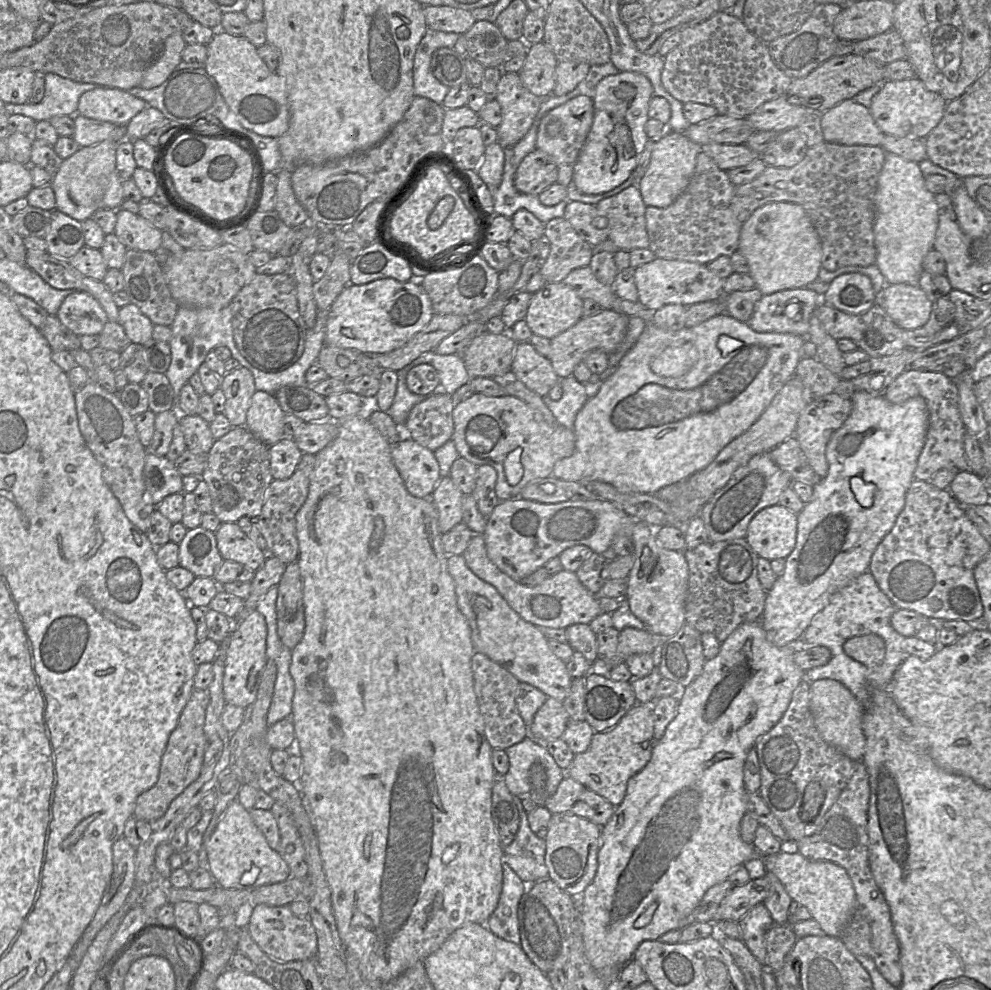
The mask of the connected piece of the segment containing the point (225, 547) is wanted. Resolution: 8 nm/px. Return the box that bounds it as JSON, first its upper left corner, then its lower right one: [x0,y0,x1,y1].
[214,522,267,572]

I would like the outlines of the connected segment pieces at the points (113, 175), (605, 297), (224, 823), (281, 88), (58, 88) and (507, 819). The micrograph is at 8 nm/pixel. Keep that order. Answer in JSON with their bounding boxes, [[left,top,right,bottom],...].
[[50,141,124,222],[562,266,617,310],[203,799,290,890],[204,30,289,138],[4,73,96,122],[491,775,519,846]]

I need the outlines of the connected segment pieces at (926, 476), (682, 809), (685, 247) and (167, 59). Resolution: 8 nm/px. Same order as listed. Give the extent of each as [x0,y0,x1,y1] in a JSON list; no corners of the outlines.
[[883,369,971,481],[577,621,857,970],[645,151,742,264],[139,32,186,89]]

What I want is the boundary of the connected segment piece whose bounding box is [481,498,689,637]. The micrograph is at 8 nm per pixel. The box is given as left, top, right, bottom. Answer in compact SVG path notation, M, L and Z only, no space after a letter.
M516 498L500 501L487 517L481 536L486 543L489 559L505 574L517 582L531 575L567 548L585 545L596 554L603 554L611 547L617 535L625 535L633 543L634 564L627 577L626 598L631 612L641 620L654 635L672 637L685 625L685 603L688 591L689 568L683 551L662 547L655 538L655 530L643 520L629 516L611 502L605 500L577 500L560 503L538 503Z

